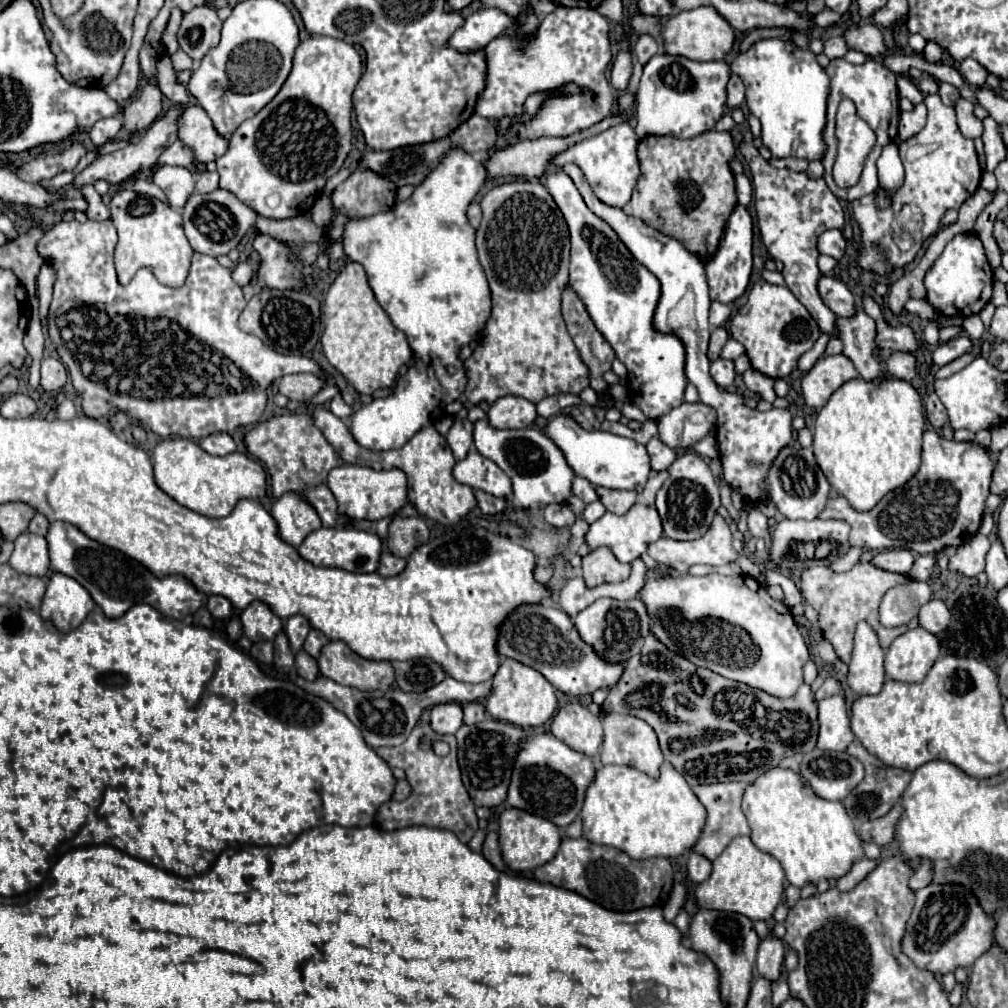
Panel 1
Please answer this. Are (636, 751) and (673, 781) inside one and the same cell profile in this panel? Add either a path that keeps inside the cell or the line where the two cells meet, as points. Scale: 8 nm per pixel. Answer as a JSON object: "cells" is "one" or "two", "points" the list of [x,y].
{"cells":"two","points":[[598,765],[630,766],[654,779],[658,779],[661,766],[665,762]]}

